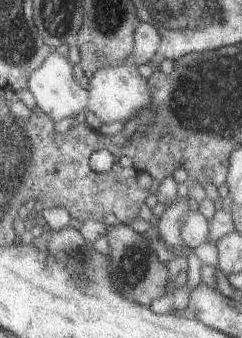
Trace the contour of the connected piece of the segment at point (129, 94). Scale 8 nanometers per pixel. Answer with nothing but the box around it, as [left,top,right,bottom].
[86,64,152,124]

